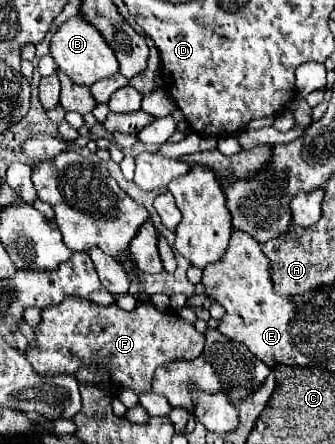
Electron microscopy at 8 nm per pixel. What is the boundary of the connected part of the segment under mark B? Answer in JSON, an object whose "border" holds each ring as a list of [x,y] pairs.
{"border":[[[73,16],[57,28],[57,32],[51,38],[51,56],[57,68],[63,70],[75,84],[91,86],[97,80],[119,72],[117,58],[109,50],[109,44],[99,32],[95,32],[95,26],[91,26],[83,16]]]}

